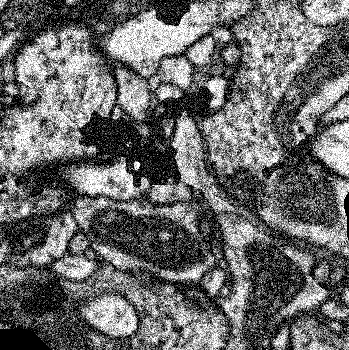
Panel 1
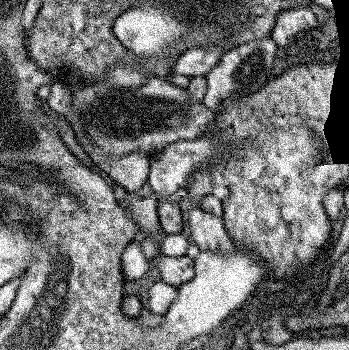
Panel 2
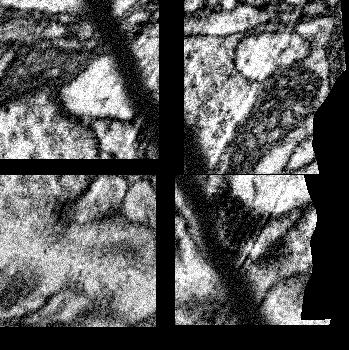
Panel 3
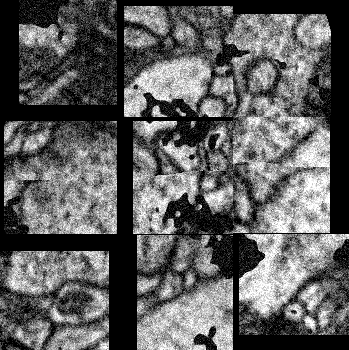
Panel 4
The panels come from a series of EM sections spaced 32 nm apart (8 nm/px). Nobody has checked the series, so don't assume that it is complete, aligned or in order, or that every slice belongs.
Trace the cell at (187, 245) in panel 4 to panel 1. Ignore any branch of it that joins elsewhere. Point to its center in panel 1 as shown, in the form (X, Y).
(79, 244)

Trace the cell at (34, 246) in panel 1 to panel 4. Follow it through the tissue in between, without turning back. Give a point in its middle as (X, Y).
(75, 305)

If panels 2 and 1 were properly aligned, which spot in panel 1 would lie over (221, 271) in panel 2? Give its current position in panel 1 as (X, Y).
(134, 56)

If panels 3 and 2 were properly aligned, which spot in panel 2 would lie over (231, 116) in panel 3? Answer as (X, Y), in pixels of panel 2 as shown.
(76, 327)

